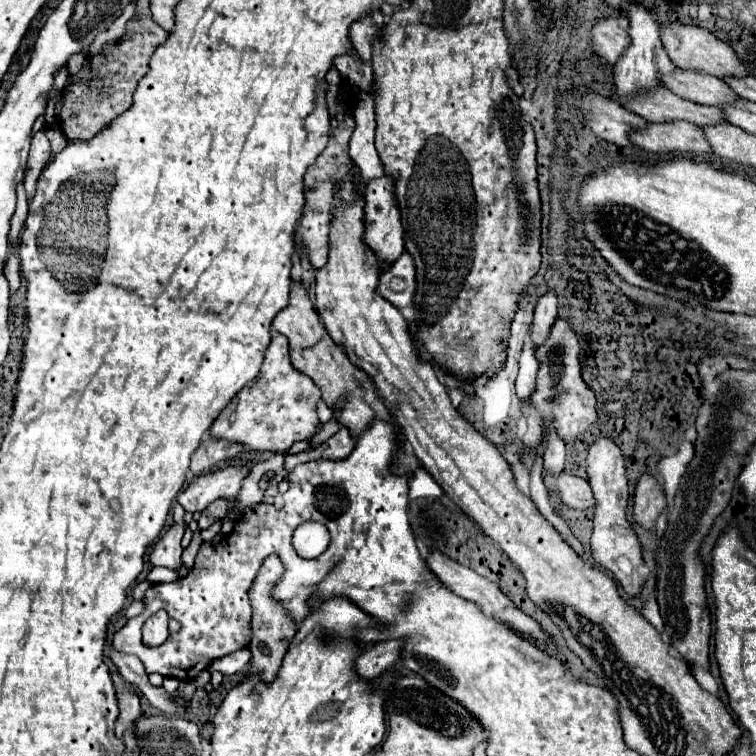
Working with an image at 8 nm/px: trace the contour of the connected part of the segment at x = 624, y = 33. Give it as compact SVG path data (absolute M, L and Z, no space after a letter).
M624 15L600 17L592 27L592 51L606 59L608 63L616 63L622 51L628 47L628 19Z

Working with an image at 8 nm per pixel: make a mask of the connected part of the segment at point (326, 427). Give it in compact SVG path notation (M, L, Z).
M332 419L330 423L324 423L320 429L318 429L318 433L312 437L312 443L314 443L314 447L316 445L320 445L322 441L326 441L326 439L330 439L336 431L340 429L340 425L336 423L336 419Z

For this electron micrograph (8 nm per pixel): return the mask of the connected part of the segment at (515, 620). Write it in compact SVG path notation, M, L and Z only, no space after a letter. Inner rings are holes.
M430 551L428 555L426 555L426 563L428 563L428 567L434 571L434 575L450 589L450 591L454 591L456 595L460 595L460 597L464 597L464 599L468 599L468 601L474 601L476 605L480 605L480 609L482 609L482 613L484 615L488 615L488 617L494 617L494 619L498 619L498 621L502 621L502 623L506 623L508 627L512 627L512 629L516 629L518 633L524 633L524 635L530 635L532 639L538 639L538 641L548 641L548 643L552 643L548 637L546 637L546 633L540 629L540 625L532 619L532 617L528 617L526 613L522 613L502 591L500 591L500 587L496 585L496 583L492 583L492 581L488 581L486 577L482 577L482 575L478 575L478 573L474 573L470 567L464 567L464 565L460 565L458 561L454 561L454 559L450 559L448 555L444 555L444 553L440 553L440 551Z

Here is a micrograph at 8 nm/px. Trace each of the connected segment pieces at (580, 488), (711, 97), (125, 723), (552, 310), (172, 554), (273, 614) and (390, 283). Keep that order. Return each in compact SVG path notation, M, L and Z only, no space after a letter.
M544 471L542 473L542 481L546 485L546 491L552 495L552 493L558 493L560 499L568 505L568 507L574 507L574 509L590 509L594 507L594 495L592 495L592 489L590 489L590 483L580 479L580 477L574 477L570 473L548 473Z
M676 67L676 71L672 71L668 79L664 79L664 85L674 95L700 105L720 107L722 103L734 103L738 99L722 79L704 75L704 71L684 71Z
M104 657L104 663L108 665L110 669L110 675L112 675L112 681L114 681L114 689L116 689L116 699L118 699L118 709L120 709L120 715L118 715L118 721L116 721L116 737L122 737L122 733L132 727L134 719L140 717L140 697L136 693L130 691L130 687L124 683L122 675L118 673L116 665Z
M548 291L544 297L538 299L536 311L534 311L534 321L532 321L532 345L534 351L538 347L544 345L544 341L548 339L548 329L552 327L552 323L556 321L558 313L556 313L556 295L552 291Z
M174 523L162 537L160 541L154 545L152 553L150 553L150 563L156 567L168 567L168 569L178 569L182 565L180 555L182 555L182 539L184 533L184 525Z
M272 555L264 561L264 565L250 589L250 601L252 601L254 613L252 613L252 623L250 623L252 637L250 637L248 649L252 653L252 659L250 659L250 669L246 671L246 675L256 675L256 677L260 677L262 683L272 683L272 679L276 679L276 671L280 669L282 657L284 657L290 641L296 635L296 625L284 613L284 607L280 603L276 603L270 595L272 587L282 577L282 573L284 573L284 567L282 567L280 559L276 555Z
M402 253L400 259L380 275L380 287L376 287L378 295L384 295L394 307L402 309L406 305L412 305L416 289L414 279L414 263L408 253Z

